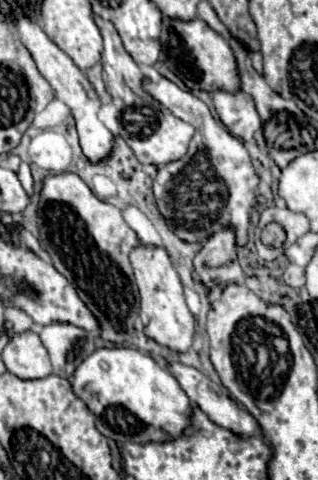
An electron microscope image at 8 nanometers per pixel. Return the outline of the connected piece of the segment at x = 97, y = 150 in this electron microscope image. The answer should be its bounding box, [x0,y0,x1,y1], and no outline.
[16,18,114,164]

